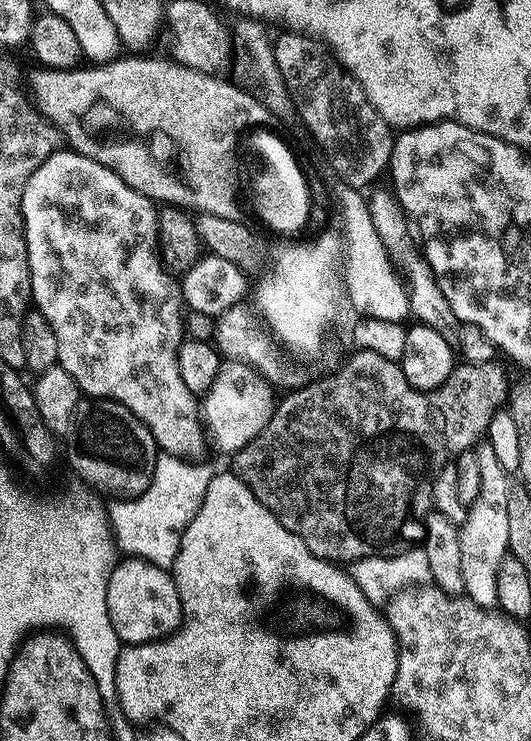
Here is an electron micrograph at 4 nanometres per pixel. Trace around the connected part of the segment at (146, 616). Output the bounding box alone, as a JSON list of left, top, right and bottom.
[106,558,182,646]

